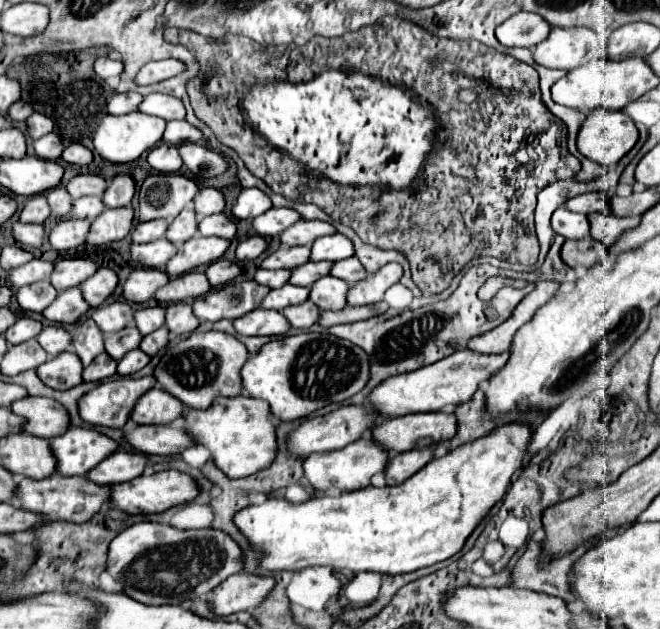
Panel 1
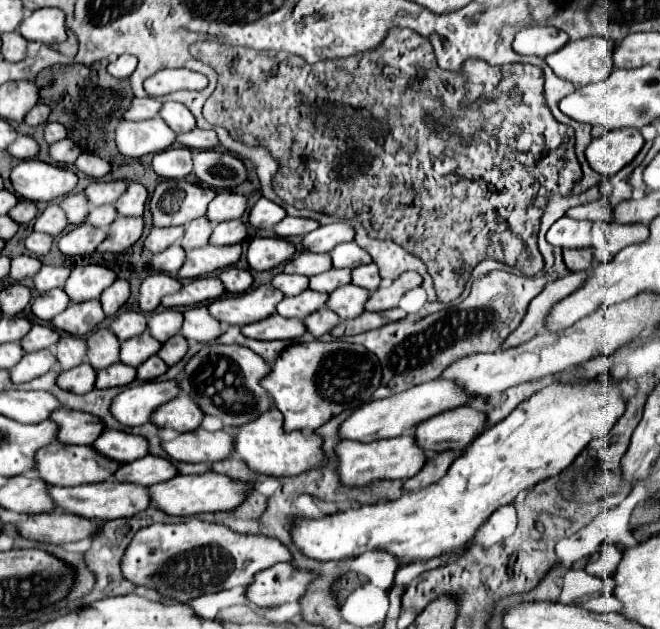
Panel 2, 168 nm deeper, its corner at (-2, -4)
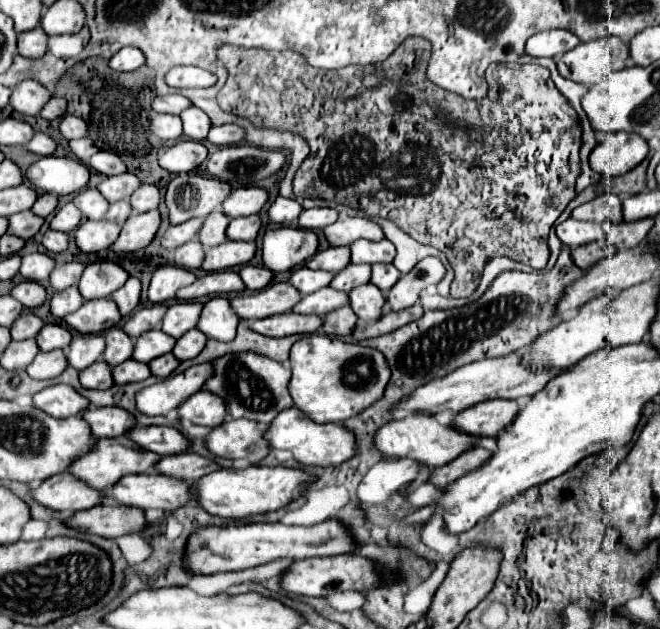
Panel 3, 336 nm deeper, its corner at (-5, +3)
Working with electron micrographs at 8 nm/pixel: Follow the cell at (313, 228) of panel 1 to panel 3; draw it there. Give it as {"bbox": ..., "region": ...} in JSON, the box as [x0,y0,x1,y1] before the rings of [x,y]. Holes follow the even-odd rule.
{"bbox":[323,216,383,246],"region":[[[363,216],[339,218],[337,222],[325,226],[323,234],[331,246],[349,246],[351,242],[355,242],[359,238],[367,238],[367,240],[383,238],[383,232],[379,230],[379,226]]]}

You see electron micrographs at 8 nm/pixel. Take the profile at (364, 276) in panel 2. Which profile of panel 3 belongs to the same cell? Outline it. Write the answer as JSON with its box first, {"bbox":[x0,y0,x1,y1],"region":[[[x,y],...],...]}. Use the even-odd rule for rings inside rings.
{"bbox":[371,264,399,292],"region":[[[373,264],[371,270],[371,282],[383,292],[387,292],[399,280],[399,270],[395,270],[393,264]]]}

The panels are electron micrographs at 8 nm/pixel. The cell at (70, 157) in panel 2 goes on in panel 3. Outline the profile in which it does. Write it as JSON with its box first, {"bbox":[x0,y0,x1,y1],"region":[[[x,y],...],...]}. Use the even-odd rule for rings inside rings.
{"bbox":[69,138,97,162],"region":[[[89,138],[71,140],[71,142],[69,142],[69,148],[73,150],[73,154],[75,154],[81,162],[87,162],[87,158],[91,158],[91,154],[95,154],[95,152],[97,152],[95,144],[93,144]]]}

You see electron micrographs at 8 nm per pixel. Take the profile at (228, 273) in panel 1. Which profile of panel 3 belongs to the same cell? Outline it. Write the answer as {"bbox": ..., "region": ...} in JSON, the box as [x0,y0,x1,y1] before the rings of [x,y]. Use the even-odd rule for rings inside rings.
{"bbox":[239,264,273,290],"region":[[[247,264],[247,266],[241,268],[239,276],[241,276],[241,280],[245,282],[247,290],[261,290],[261,288],[265,288],[265,286],[271,282],[273,272],[267,270],[267,268],[263,268],[263,266],[257,268],[257,266]]]}

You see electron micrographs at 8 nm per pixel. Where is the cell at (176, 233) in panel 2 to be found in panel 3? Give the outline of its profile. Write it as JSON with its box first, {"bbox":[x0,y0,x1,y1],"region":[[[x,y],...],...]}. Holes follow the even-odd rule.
{"bbox":[161,218,203,250],"region":[[[191,218],[189,222],[177,224],[177,226],[169,226],[165,230],[165,234],[161,236],[161,246],[167,250],[175,250],[177,246],[181,246],[183,242],[189,242],[197,236],[199,226],[203,224],[203,218]]]}

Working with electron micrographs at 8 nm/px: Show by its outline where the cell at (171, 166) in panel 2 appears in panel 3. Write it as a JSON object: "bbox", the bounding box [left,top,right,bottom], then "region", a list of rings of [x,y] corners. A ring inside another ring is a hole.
{"bbox":[159,140,207,174],"region":[[[181,140],[169,146],[159,156],[159,166],[171,174],[181,174],[181,172],[195,170],[205,158],[207,158],[207,148],[201,142]]]}

